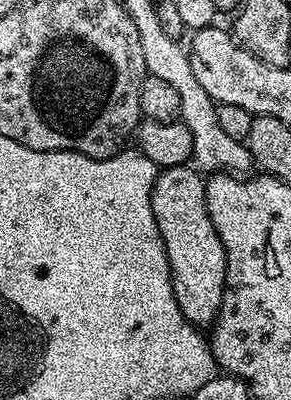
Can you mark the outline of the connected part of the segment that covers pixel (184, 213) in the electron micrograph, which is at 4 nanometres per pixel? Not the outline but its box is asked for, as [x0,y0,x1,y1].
[151,166,227,329]

